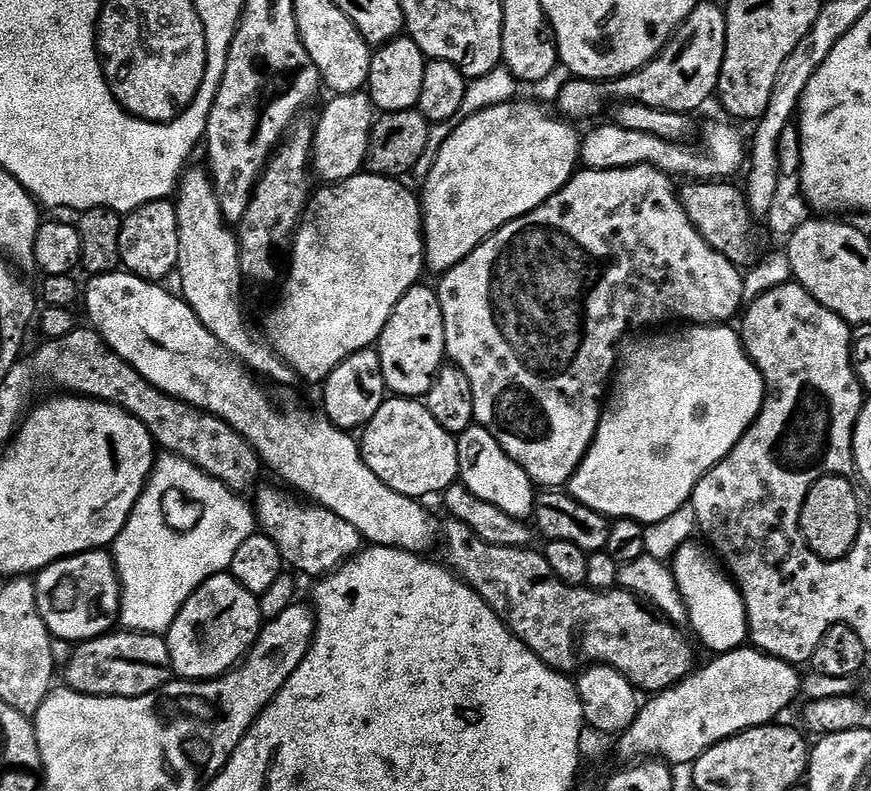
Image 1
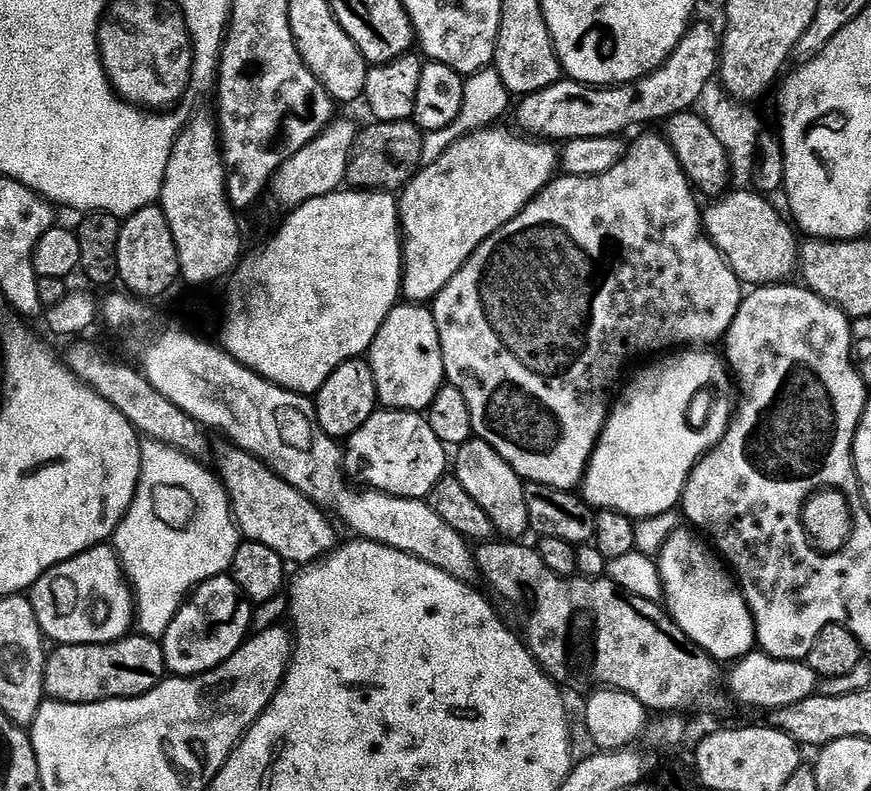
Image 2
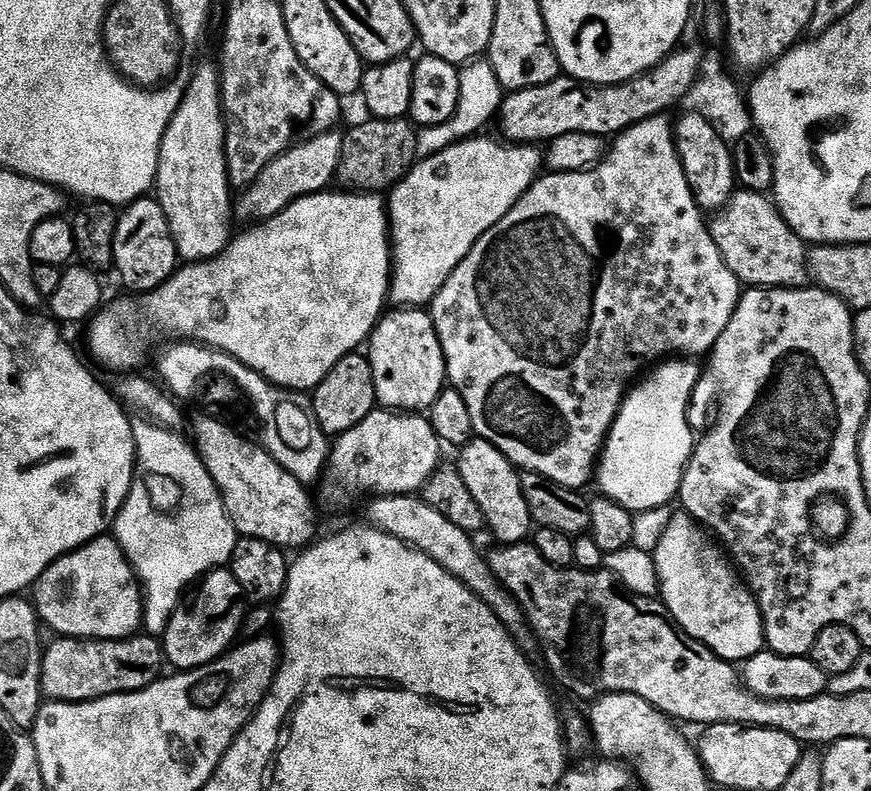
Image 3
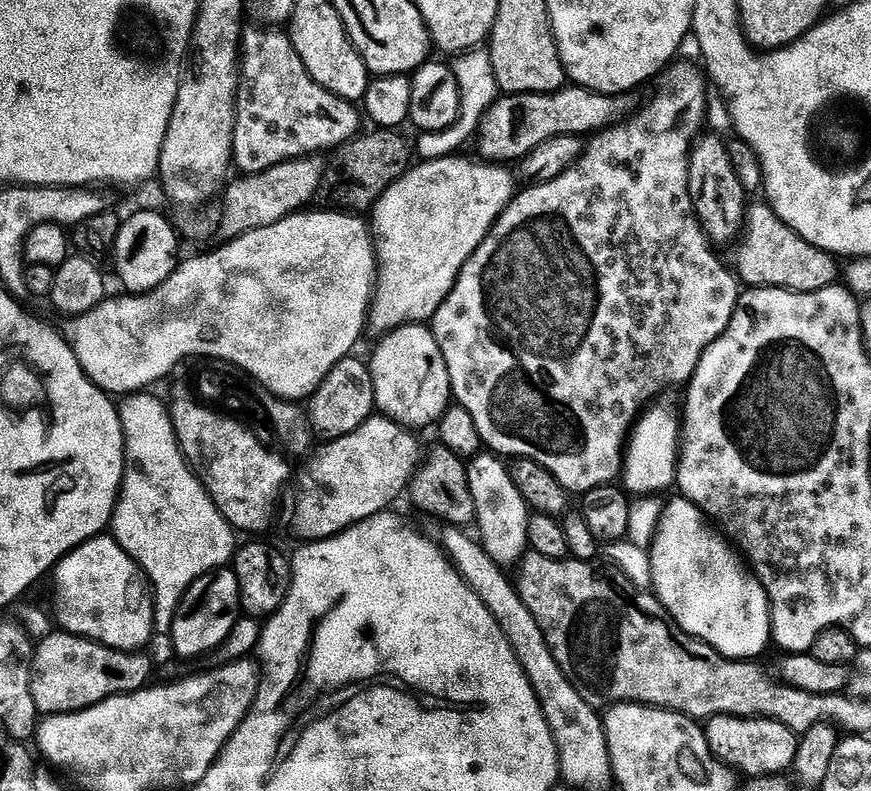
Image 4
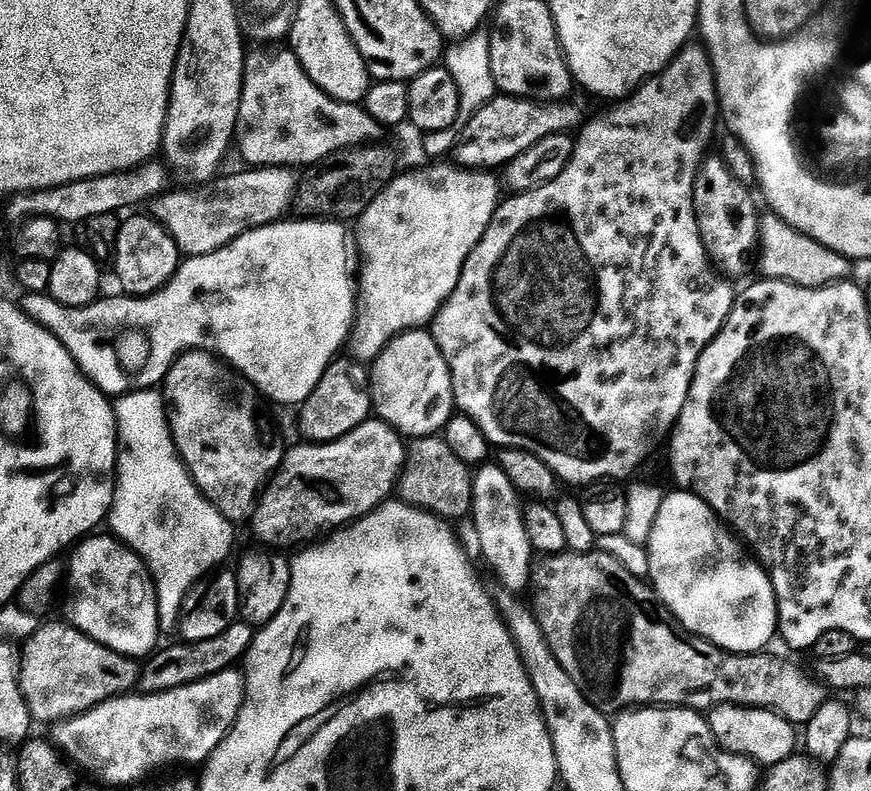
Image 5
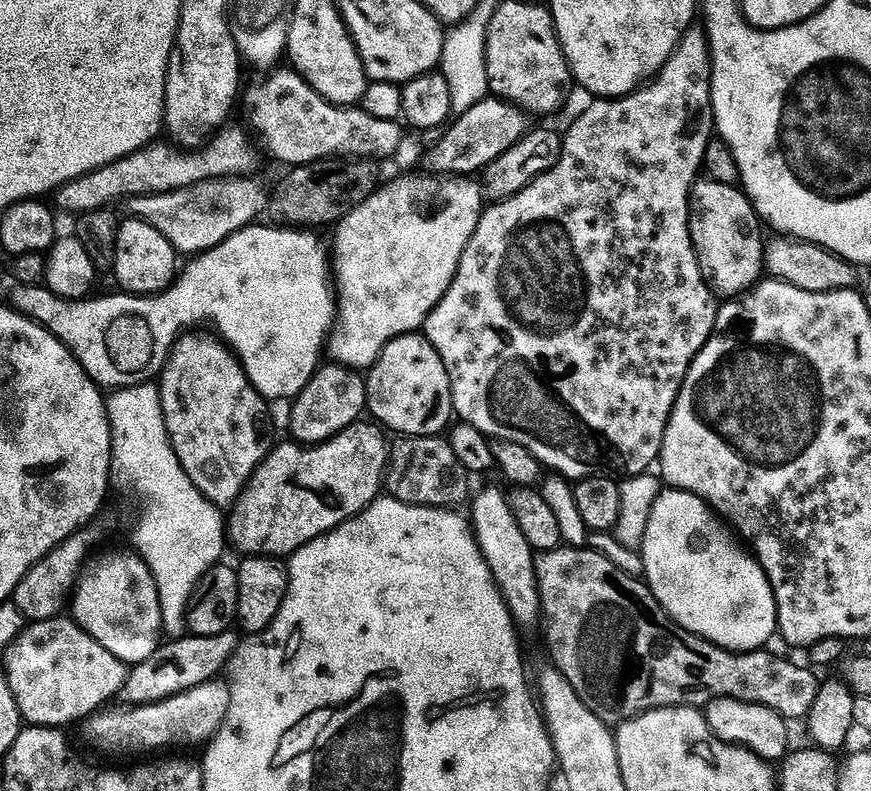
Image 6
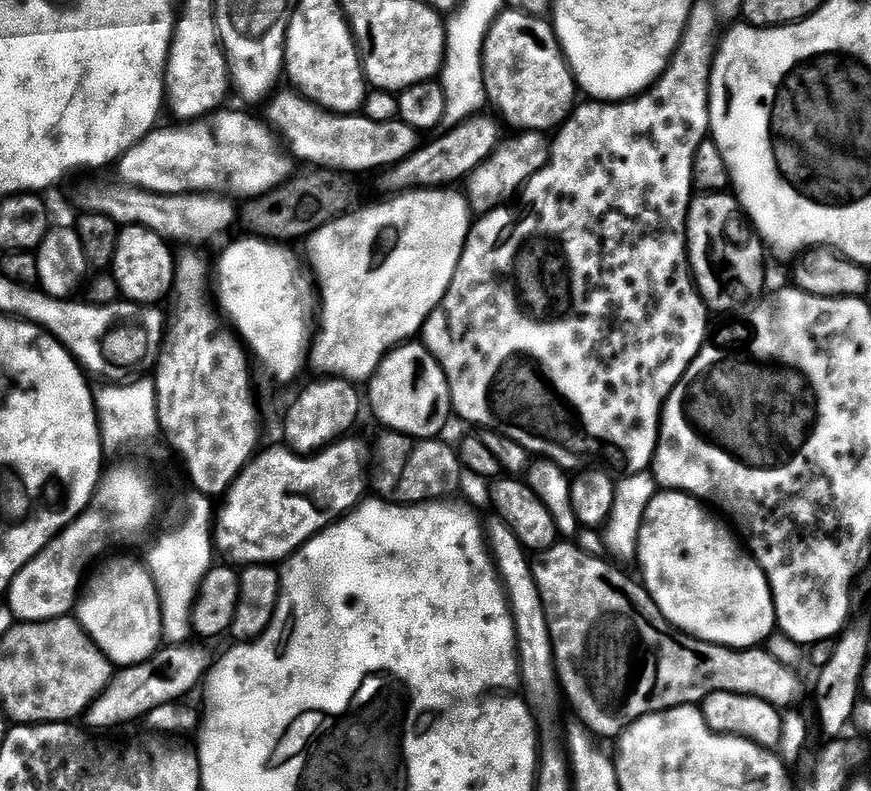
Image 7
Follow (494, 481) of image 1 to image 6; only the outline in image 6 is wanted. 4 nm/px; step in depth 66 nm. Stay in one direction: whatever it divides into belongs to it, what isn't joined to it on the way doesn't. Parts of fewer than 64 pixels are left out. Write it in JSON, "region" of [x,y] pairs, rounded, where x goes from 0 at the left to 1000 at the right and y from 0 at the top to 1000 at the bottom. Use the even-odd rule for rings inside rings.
{"region":[[[556,617],[541,633],[542,652],[540,662],[544,669],[544,681],[551,689],[551,698],[560,712],[569,742],[574,745],[583,772],[589,780],[602,784],[621,783],[620,747],[615,743],[615,703],[608,685],[604,685],[604,675],[595,665],[590,655],[588,635],[582,621],[574,617]]]}

